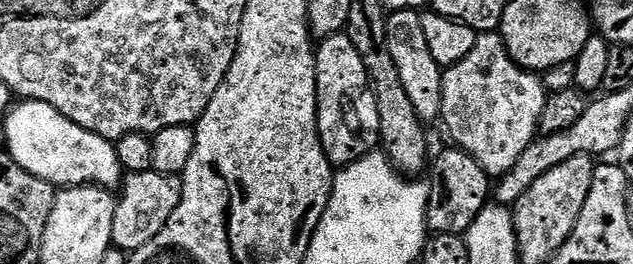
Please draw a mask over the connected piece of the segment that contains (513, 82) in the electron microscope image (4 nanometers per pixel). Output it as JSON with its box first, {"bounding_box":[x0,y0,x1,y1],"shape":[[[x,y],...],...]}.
{"bounding_box":[440,32,547,180],"shape":[[[482,32],[479,33],[476,44],[472,48],[472,52],[468,52],[468,56],[464,56],[464,60],[460,60],[456,64],[445,67],[442,71],[442,113],[440,115],[441,125],[446,125],[446,130],[450,133],[450,138],[457,149],[467,153],[472,160],[476,160],[480,168],[489,175],[491,179],[497,180],[506,174],[512,168],[512,164],[516,164],[516,160],[520,160],[520,156],[524,156],[524,148],[528,148],[539,137],[540,116],[544,112],[544,104],[546,103],[547,91],[543,86],[543,81],[537,73],[524,70],[514,62],[512,56],[506,50],[506,46],[502,41],[502,36],[498,32]]]}

